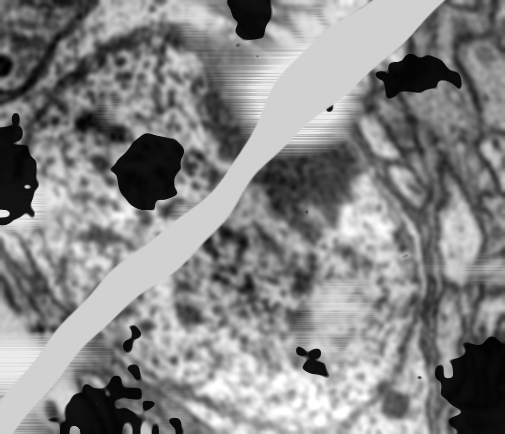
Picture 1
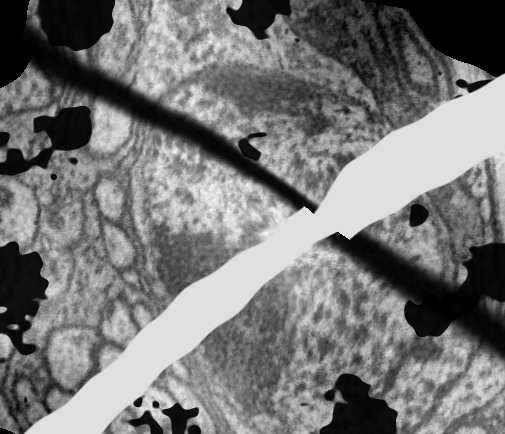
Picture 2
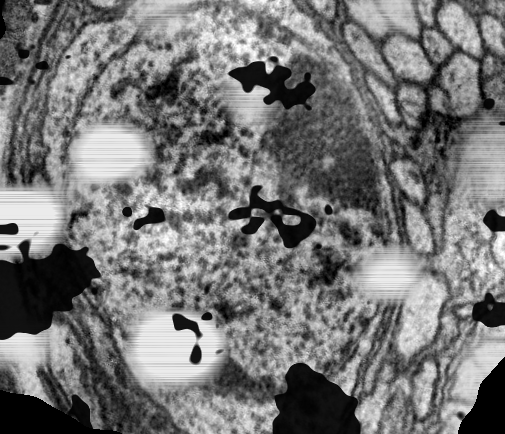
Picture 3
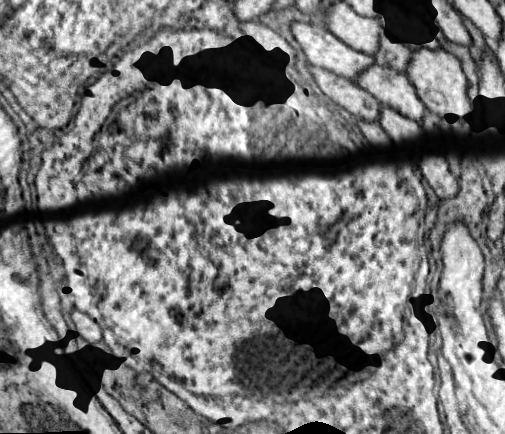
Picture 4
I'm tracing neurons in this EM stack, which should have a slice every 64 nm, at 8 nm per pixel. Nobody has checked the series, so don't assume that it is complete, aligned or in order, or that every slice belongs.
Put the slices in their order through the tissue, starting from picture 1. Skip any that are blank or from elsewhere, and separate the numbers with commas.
1, 3, 2, 4

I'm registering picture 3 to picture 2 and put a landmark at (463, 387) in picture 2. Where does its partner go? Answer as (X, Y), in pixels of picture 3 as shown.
(113, 44)

